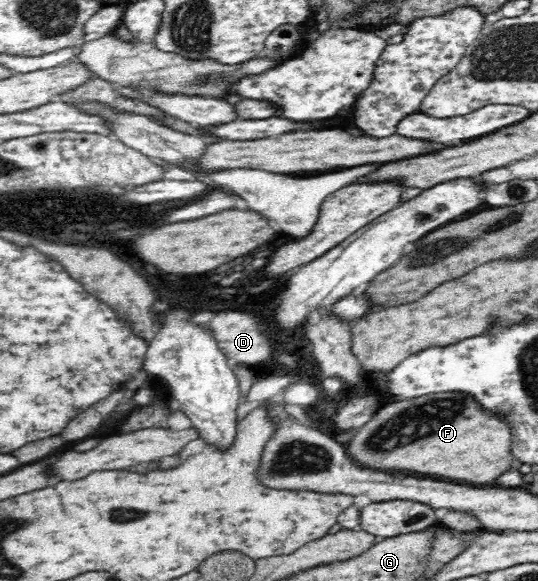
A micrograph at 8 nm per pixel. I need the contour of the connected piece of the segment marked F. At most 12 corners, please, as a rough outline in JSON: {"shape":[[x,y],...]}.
{"shape":[[467,393],[384,405],[349,453],[367,468],[481,485],[511,427]]}

